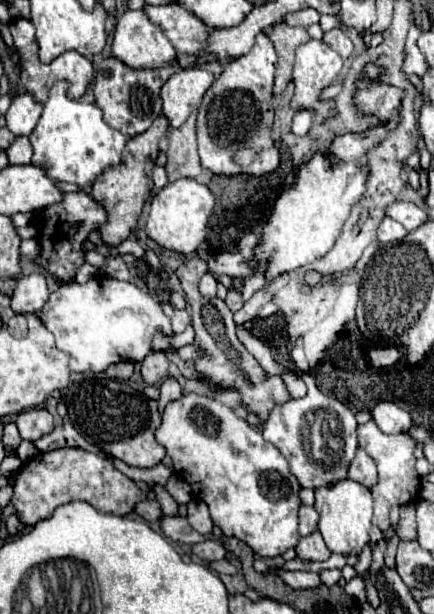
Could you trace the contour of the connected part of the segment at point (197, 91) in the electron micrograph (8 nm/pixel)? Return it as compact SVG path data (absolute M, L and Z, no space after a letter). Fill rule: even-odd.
M185 68L173 74L161 88L163 114L171 126L181 126L189 114L201 106L203 94L213 84L215 76L205 68Z

